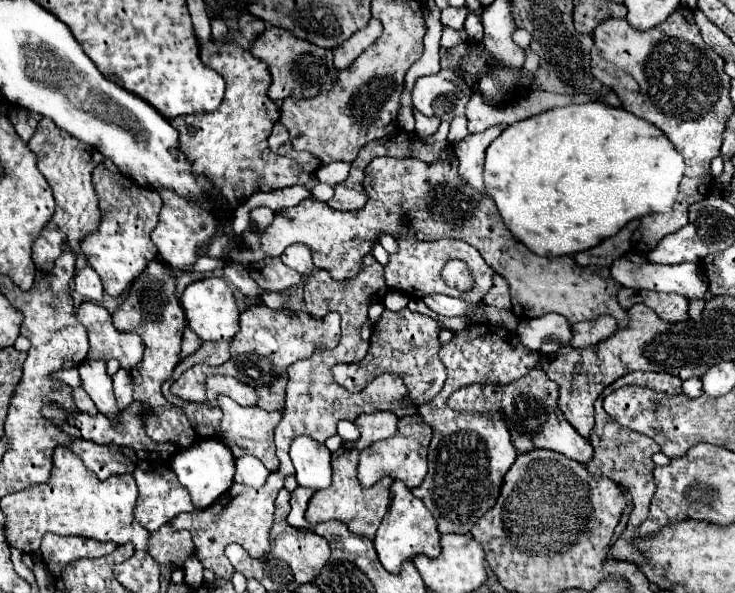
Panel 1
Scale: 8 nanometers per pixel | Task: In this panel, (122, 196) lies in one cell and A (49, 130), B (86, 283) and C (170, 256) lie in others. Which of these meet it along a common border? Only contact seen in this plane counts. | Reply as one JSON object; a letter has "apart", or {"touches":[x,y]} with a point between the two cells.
{"A":{"touches":[98,207]},"B":{"touches":[97,274]},"C":{"touches":[157,223]}}

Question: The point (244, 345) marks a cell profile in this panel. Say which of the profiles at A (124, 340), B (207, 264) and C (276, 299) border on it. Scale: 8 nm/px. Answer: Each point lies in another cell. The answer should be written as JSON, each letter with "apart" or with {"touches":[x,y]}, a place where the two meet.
{"A":"apart","B":"apart","C":{"touches":[271,308]}}

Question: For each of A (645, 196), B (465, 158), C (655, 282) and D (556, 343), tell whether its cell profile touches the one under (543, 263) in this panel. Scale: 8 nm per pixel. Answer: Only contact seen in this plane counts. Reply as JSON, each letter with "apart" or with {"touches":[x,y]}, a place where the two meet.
{"A":{"touches":[517,238]},"B":{"touches":[461,175]},"C":{"touches":[613,277]},"D":{"touches":[547,313]}}

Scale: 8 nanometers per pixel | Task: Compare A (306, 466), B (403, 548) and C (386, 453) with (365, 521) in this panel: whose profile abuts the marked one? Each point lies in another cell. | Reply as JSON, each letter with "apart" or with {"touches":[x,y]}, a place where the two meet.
{"A":{"touches":[331,475]},"B":{"touches":[387,509]},"C":{"touches":[359,481]}}

